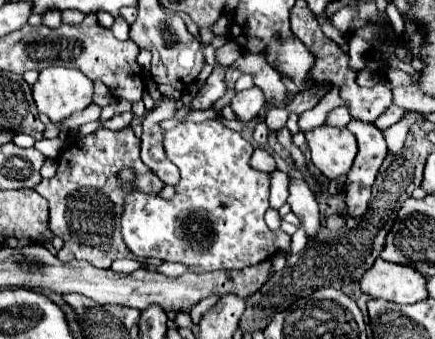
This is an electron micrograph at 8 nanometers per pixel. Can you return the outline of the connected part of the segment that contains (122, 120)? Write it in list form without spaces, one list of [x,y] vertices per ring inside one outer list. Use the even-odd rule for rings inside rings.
[[[129,111],[129,113],[119,113],[119,115],[115,115],[115,117],[111,117],[109,121],[105,121],[103,125],[107,127],[107,129],[113,129],[113,131],[119,131],[119,129],[123,129],[123,127],[127,127],[129,123],[131,123],[131,119],[133,119],[135,115]]]

